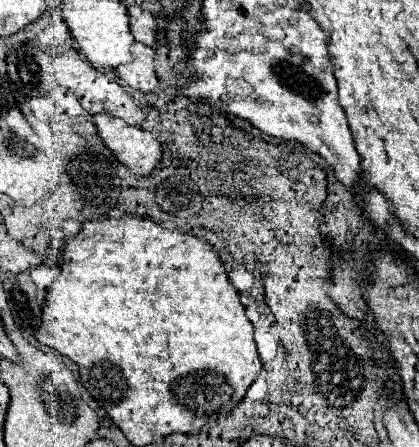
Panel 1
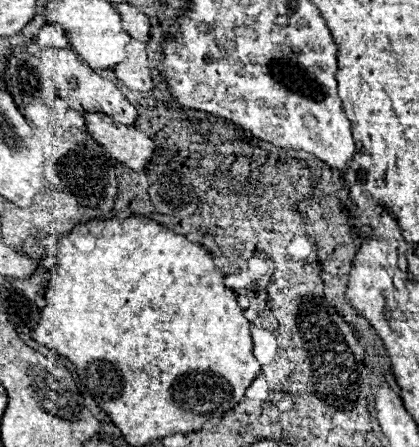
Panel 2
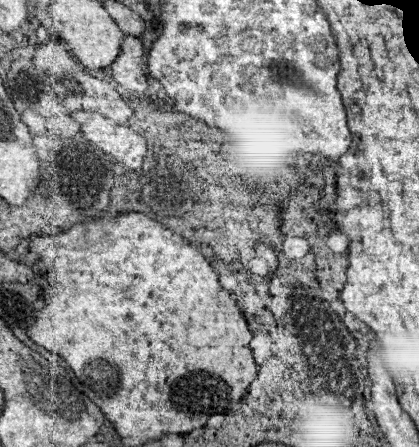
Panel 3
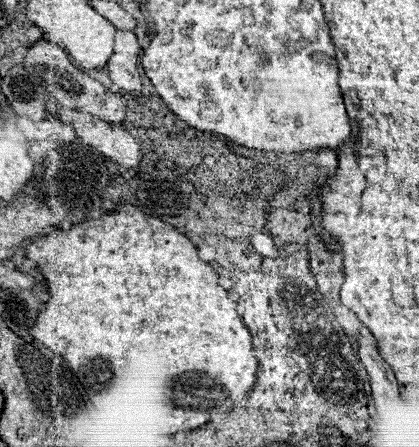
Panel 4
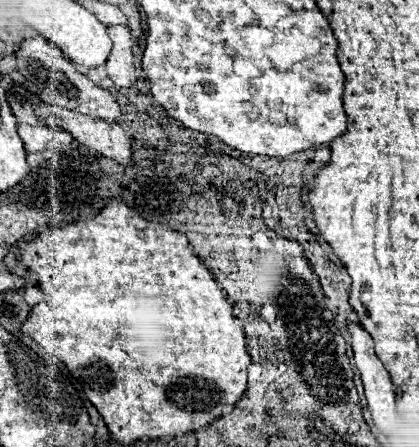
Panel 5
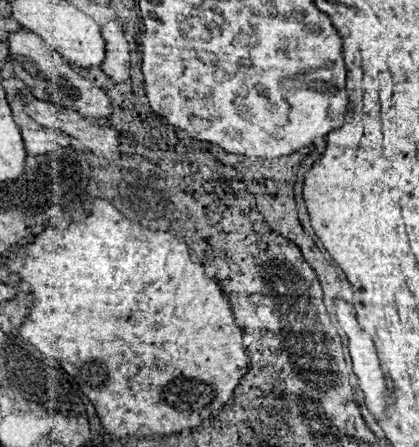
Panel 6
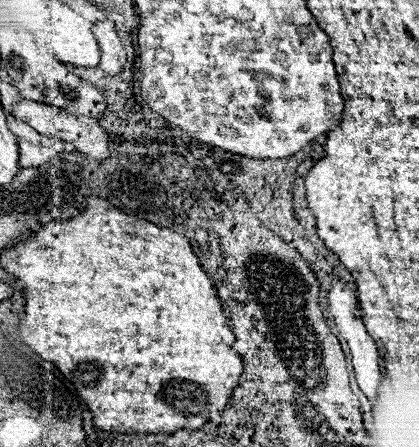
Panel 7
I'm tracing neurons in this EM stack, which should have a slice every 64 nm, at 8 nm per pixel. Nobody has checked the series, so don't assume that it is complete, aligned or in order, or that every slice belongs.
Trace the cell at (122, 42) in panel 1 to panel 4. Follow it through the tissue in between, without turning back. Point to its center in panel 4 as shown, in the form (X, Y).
(85, 34)

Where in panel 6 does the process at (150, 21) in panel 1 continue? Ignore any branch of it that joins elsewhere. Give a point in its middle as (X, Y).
(102, 13)

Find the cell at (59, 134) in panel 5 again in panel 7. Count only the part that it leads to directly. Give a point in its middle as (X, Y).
(31, 156)

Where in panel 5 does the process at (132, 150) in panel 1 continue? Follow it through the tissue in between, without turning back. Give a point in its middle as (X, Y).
(109, 140)

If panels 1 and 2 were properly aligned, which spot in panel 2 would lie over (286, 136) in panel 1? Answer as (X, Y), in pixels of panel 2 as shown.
(286, 136)

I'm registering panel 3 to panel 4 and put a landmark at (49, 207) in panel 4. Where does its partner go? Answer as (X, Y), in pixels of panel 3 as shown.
(48, 207)

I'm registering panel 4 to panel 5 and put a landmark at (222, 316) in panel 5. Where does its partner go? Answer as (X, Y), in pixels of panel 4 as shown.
(223, 315)

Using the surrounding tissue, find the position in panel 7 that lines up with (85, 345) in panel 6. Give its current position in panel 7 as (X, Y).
(85, 342)

